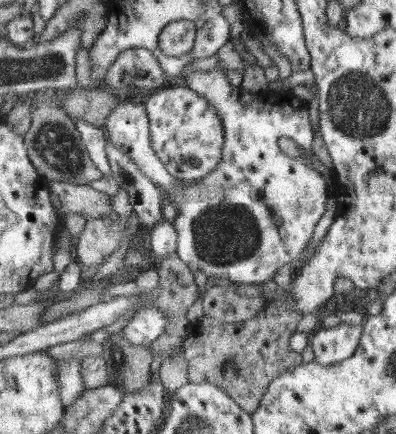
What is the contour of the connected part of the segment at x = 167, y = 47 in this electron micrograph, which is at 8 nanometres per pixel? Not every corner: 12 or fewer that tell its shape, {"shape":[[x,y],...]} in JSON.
{"shape":[[188,19],[171,21],[159,47],[174,58],[194,52],[197,27]]}

